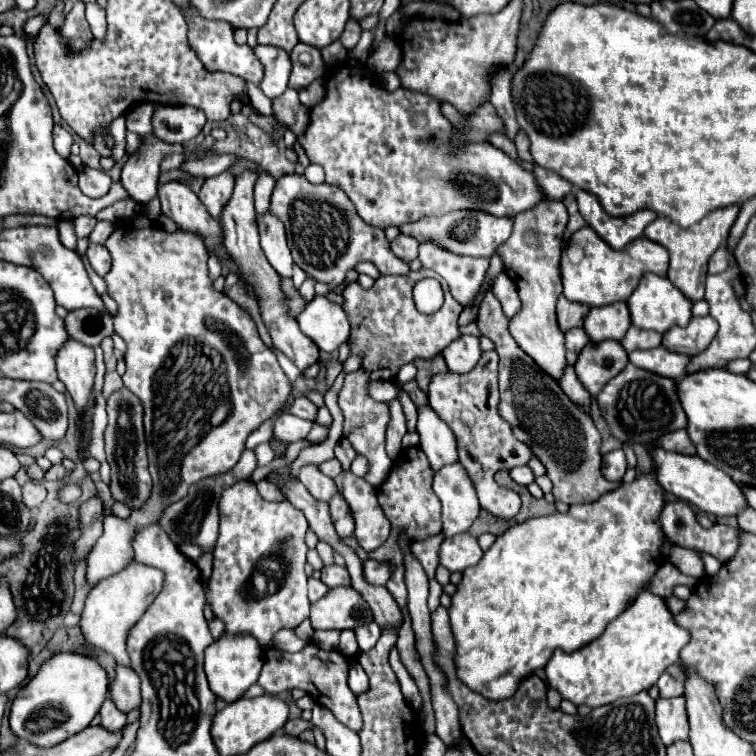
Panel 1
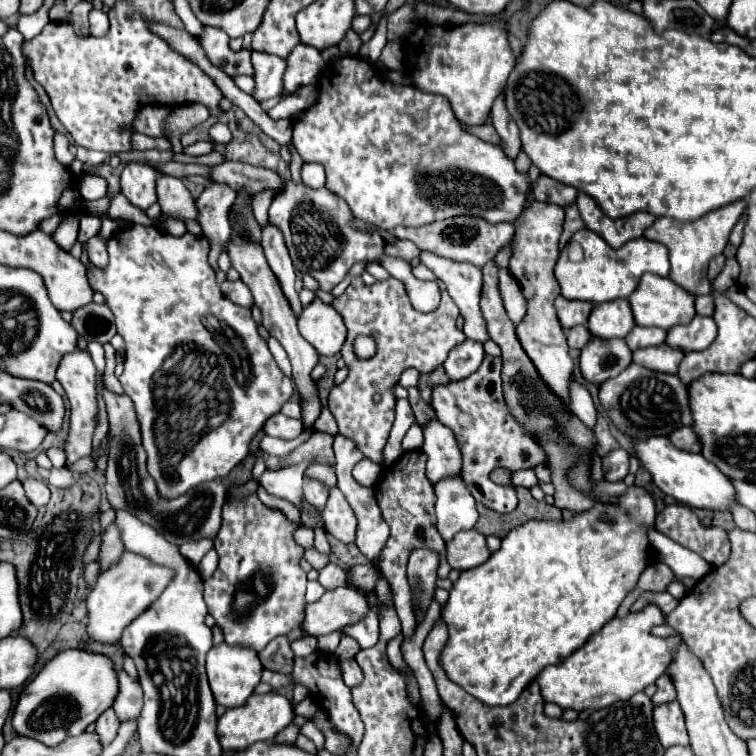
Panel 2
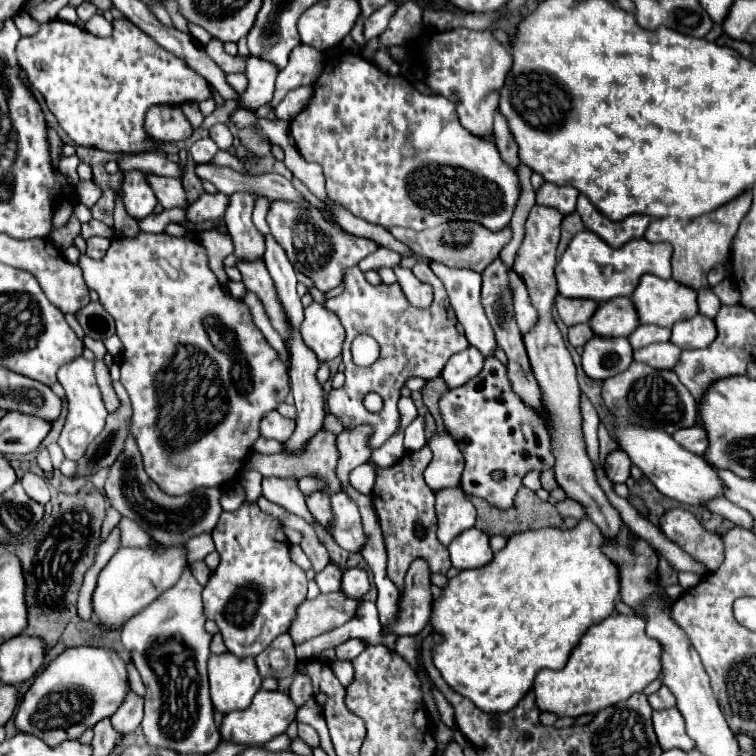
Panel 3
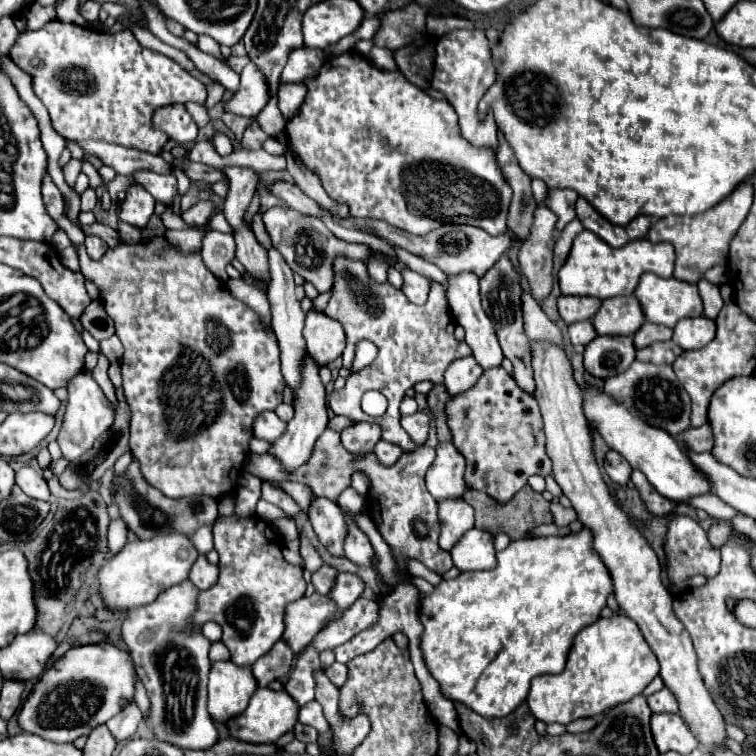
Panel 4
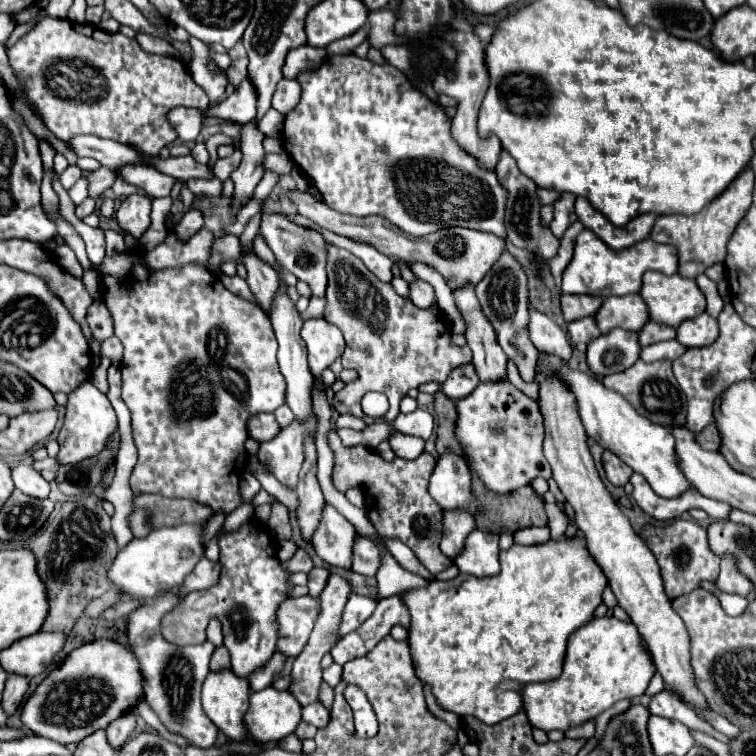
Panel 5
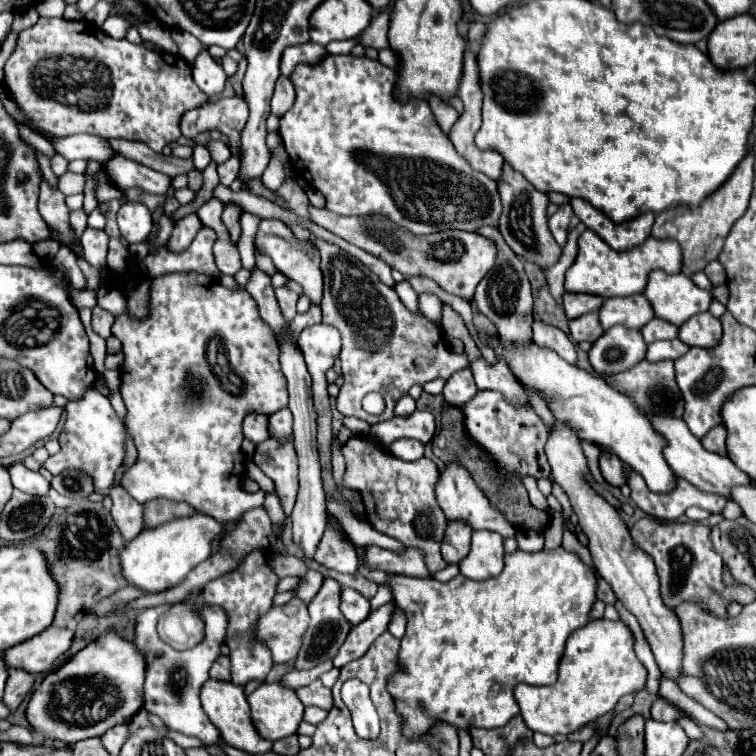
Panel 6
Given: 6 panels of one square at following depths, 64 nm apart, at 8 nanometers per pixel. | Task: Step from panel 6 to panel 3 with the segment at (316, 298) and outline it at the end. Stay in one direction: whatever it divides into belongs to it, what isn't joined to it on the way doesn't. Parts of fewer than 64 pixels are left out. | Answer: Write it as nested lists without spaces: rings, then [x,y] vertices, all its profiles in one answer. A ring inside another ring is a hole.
[[[276,200],[268,210],[266,222],[270,226],[270,234],[288,254],[288,260],[292,262],[294,270],[312,278],[314,286],[322,292],[336,288],[342,282],[344,268],[356,266],[362,258],[366,258],[378,248],[376,242],[368,238],[352,236],[346,230],[342,230],[338,224],[326,222],[322,212],[310,206],[308,202],[302,204],[302,208],[298,208],[298,204],[286,204],[284,200]]]

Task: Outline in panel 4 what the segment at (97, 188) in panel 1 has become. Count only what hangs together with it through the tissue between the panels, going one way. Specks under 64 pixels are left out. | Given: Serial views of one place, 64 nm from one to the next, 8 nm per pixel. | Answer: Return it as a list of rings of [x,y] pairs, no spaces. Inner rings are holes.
[[[88,188],[88,190],[82,194],[80,200],[82,200],[82,202],[80,202],[80,212],[88,212],[88,210],[92,210],[92,208],[96,206],[96,202],[98,202],[96,192],[94,192],[92,188]]]

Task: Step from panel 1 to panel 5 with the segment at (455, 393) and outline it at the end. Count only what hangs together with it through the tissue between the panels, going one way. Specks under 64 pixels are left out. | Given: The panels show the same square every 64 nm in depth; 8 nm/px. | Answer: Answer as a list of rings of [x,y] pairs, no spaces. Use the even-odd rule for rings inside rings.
[[[480,384],[466,400],[458,400],[456,408],[456,436],[472,468],[490,490],[506,494],[530,484],[534,478],[552,477],[550,464],[542,454],[544,418],[538,404],[518,388],[512,384]]]

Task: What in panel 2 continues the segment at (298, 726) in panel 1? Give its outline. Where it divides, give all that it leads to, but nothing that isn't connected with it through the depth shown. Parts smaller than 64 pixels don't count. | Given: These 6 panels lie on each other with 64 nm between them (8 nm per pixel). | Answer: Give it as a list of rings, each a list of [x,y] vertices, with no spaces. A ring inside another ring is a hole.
[[[291,722],[284,730],[282,730],[275,738],[276,743],[293,744],[300,732],[300,727]]]

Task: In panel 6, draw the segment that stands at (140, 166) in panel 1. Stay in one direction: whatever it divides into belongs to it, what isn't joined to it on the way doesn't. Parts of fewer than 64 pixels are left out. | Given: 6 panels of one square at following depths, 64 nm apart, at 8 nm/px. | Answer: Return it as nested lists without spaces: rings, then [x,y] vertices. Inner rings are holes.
[[[128,202],[118,212],[118,228],[126,244],[144,242],[152,232],[152,216],[146,206]]]

